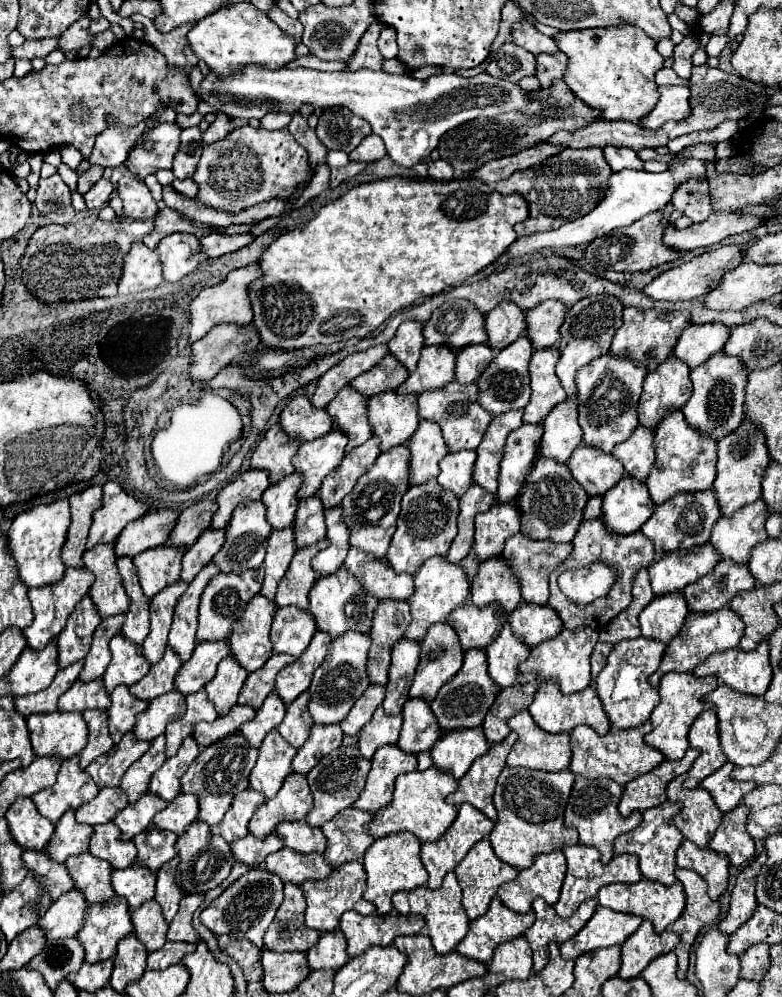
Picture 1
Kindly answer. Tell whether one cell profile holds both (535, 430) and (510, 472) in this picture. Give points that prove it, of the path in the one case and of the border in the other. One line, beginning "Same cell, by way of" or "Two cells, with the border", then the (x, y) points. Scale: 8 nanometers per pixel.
Same cell, by way of (520, 462)

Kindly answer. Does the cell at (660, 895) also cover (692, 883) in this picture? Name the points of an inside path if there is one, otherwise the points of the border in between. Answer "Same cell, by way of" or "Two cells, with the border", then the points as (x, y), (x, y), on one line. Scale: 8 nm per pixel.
Two cells, with the border (670, 929), (685, 909), (686, 904), (683, 885), (679, 880), (676, 880)

